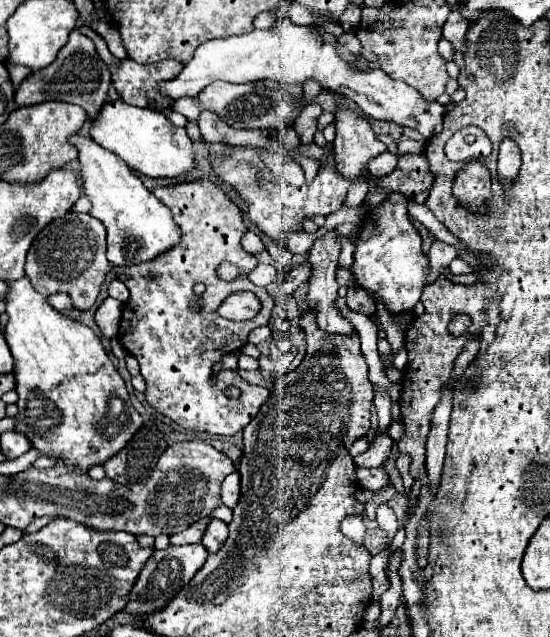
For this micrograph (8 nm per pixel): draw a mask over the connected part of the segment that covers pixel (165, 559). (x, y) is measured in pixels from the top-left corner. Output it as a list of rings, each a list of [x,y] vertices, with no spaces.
[[[188,544],[188,546],[168,546],[166,550],[156,550],[152,554],[152,558],[146,562],[146,566],[142,568],[132,592],[130,592],[130,600],[124,608],[124,612],[130,612],[134,616],[142,616],[142,614],[150,614],[162,606],[166,606],[166,602],[182,588],[186,586],[192,576],[202,568],[202,564],[206,562],[208,552],[202,544]]]

